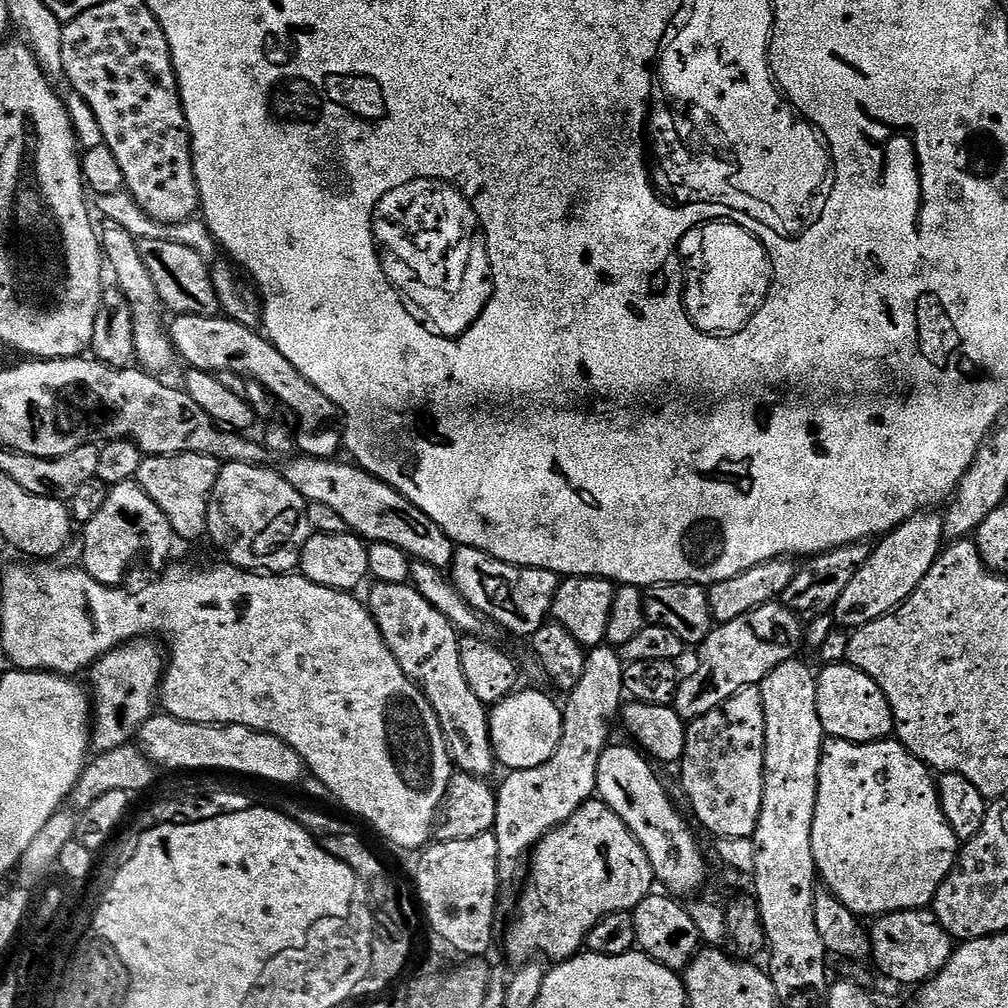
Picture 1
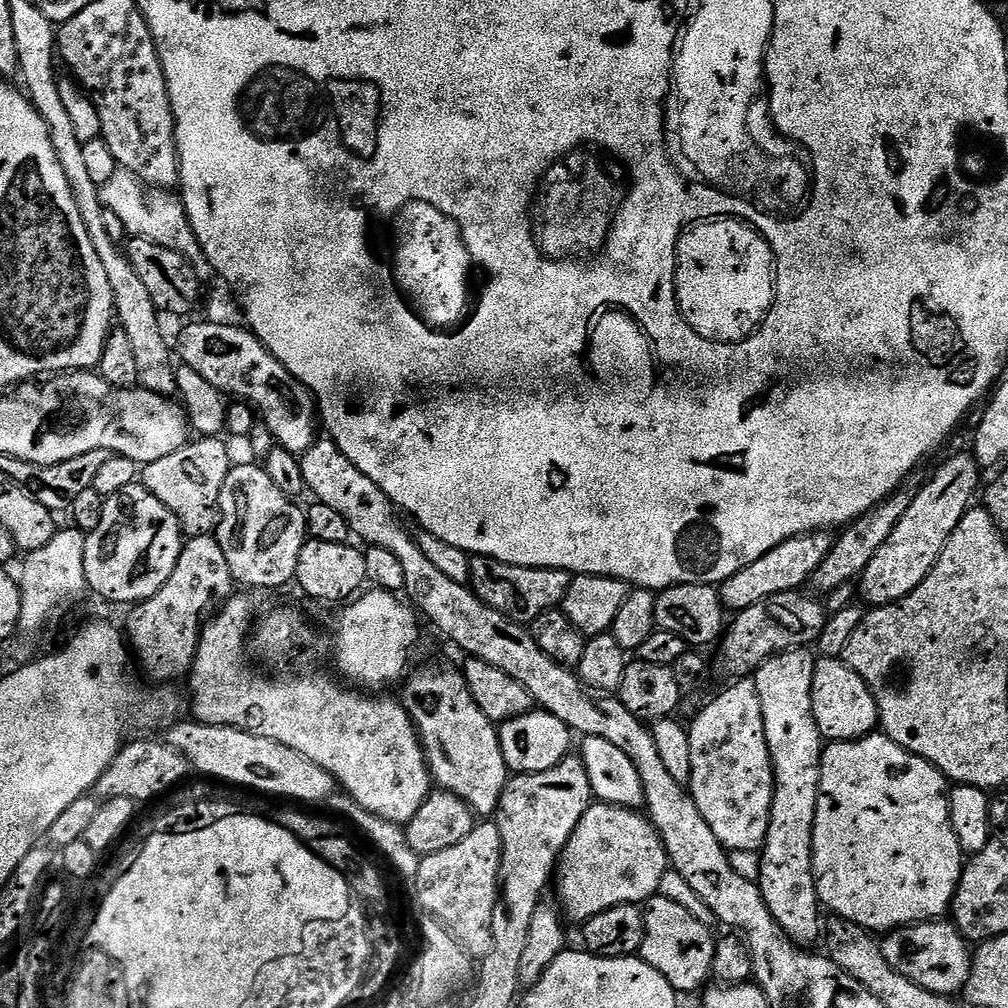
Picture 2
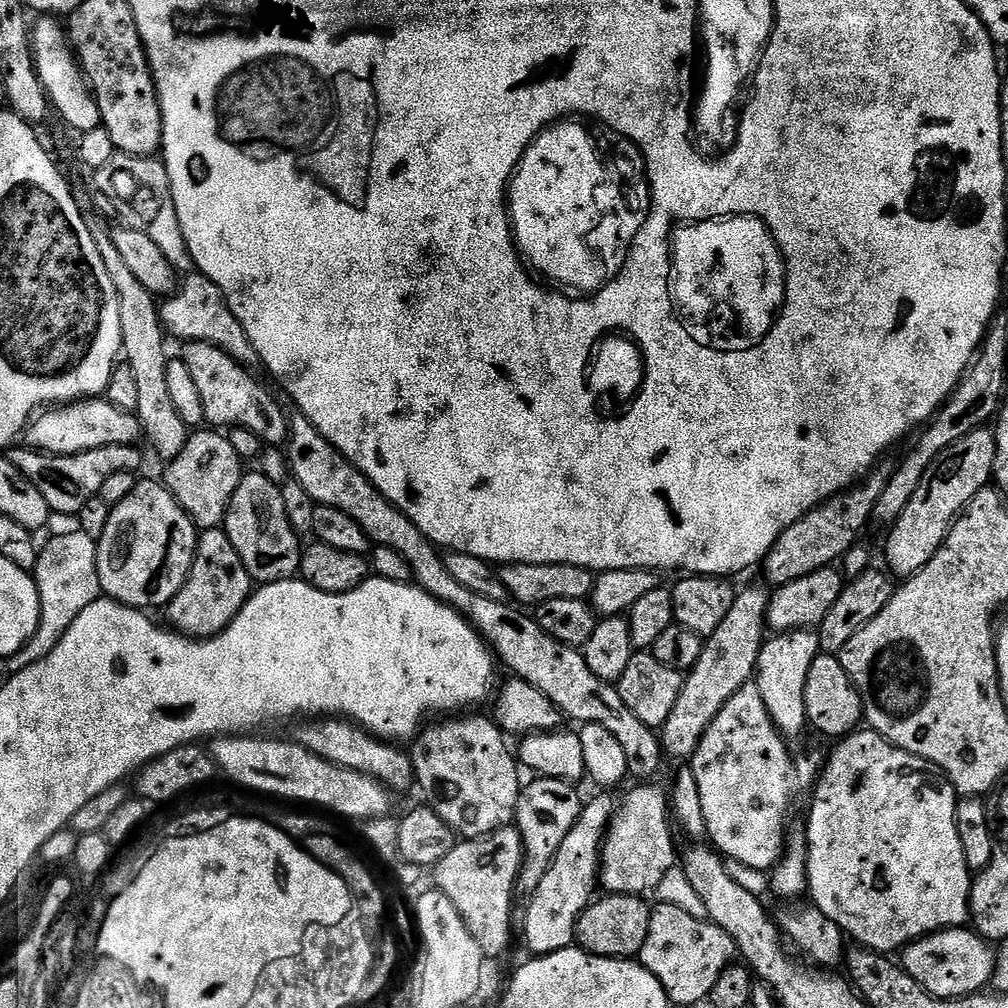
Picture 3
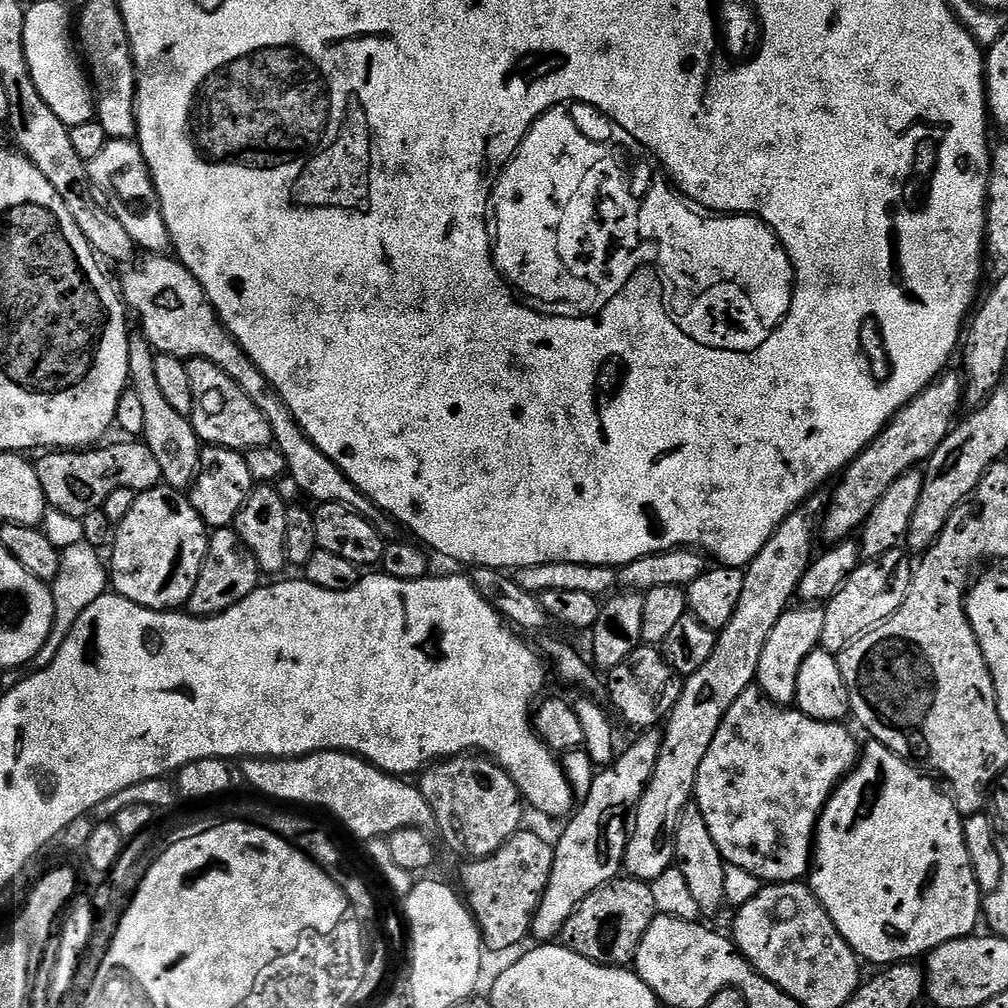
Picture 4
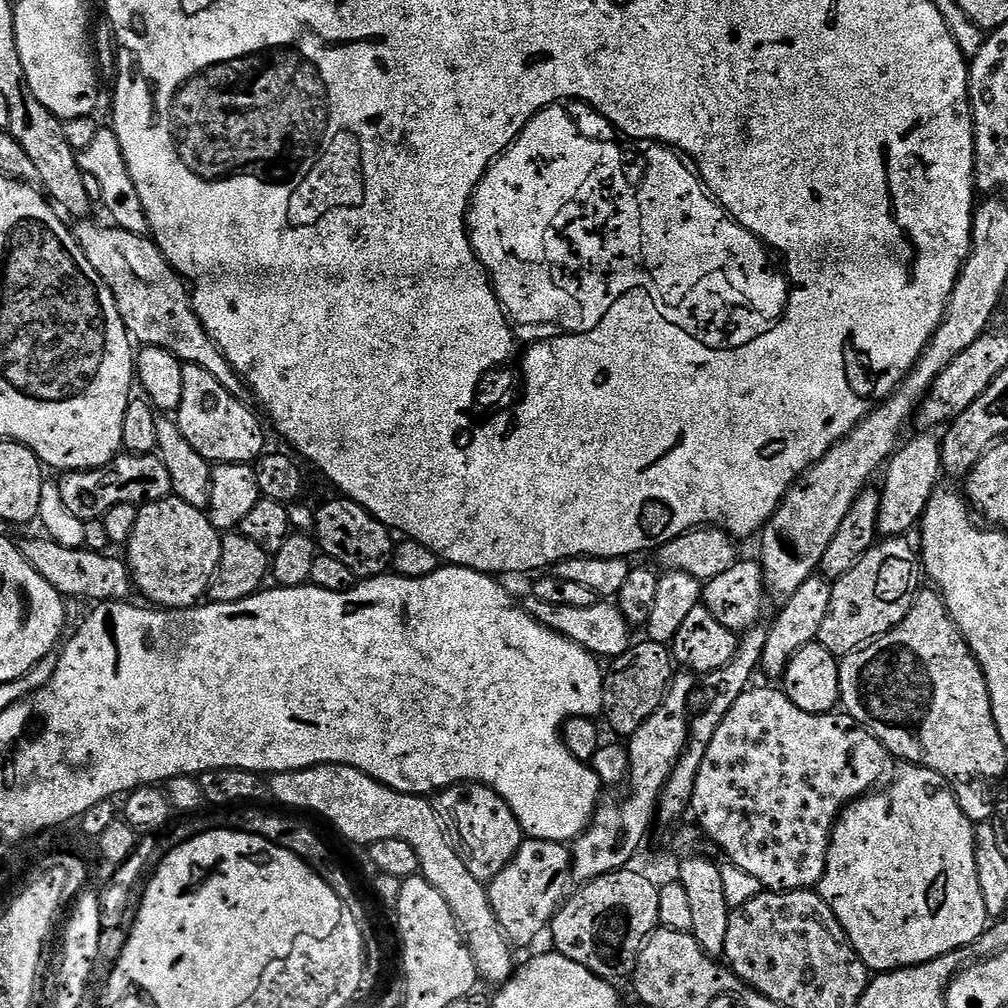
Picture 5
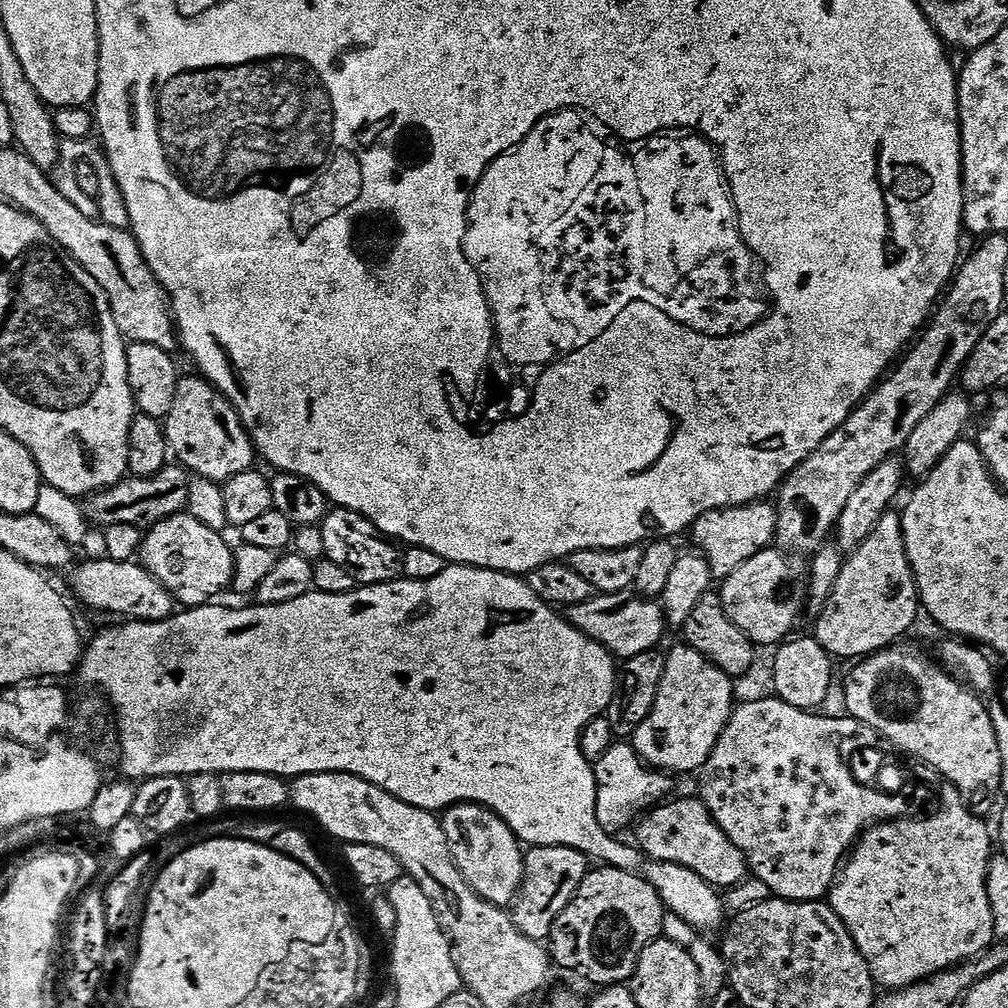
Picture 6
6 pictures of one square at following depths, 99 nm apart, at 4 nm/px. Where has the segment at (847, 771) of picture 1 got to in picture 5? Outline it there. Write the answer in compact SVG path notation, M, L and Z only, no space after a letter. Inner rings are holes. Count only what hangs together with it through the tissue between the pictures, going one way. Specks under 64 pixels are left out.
M905 769L893 778L889 788L869 792L841 812L832 828L826 870L818 885L821 898L834 910L834 918L838 918L872 974L918 966L950 954L975 942L990 923L982 889L978 887L973 821L962 814L951 791L931 792L920 781L921 769Z

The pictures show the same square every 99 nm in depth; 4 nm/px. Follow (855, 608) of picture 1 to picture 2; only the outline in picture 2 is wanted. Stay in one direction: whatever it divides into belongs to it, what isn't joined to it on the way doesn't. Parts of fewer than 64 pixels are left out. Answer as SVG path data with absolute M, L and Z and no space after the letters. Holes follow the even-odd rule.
M965 452L942 461L937 466L936 473L925 479L920 485L920 493L914 498L914 502L910 502L910 510L902 514L890 538L886 538L878 554L870 558L870 566L866 566L866 570L858 578L858 596L860 600L865 600L865 605L893 604L906 598L919 586L922 578L930 574L934 562L938 562L950 534L954 534L954 526L962 522L975 501L972 499L975 496L977 499L982 488L982 469L977 464L975 455Z

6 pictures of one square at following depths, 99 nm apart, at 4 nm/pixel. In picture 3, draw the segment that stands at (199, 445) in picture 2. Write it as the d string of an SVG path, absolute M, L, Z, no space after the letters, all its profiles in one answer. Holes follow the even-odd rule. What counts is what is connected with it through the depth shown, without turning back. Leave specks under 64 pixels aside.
M196 430L189 435L186 446L182 446L182 454L167 461L165 468L168 469L162 475L164 487L170 490L170 494L174 494L182 510L186 510L186 514L200 530L223 525L230 498L234 498L234 490L238 490L242 475L240 455L234 450L234 446L230 446L227 435L220 430L204 431Z

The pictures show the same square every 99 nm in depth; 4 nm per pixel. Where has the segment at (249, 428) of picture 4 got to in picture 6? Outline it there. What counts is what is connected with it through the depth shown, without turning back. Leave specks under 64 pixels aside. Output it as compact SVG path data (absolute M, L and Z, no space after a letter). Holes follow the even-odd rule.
M199 374L181 375L174 394L174 406L163 421L171 455L193 477L226 482L238 474L249 471L257 463L258 453L252 437L244 428L244 420L231 400Z

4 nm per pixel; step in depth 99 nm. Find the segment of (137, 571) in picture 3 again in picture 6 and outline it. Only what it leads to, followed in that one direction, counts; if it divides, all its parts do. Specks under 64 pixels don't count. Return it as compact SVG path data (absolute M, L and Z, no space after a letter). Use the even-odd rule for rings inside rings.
M183 511L160 524L151 525L144 532L142 563L150 574L157 576L172 591L177 605L200 608L231 589L234 548L224 539L221 533L210 530L210 526L202 526L198 518Z

